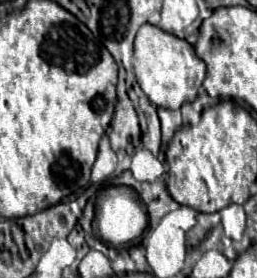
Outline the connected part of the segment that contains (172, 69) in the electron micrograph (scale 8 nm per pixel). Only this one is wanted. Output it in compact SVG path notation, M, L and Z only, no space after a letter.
M146 23L138 29L134 39L134 71L138 85L156 107L180 109L182 103L192 103L196 99L206 75L206 65L196 57L194 47L188 41Z

